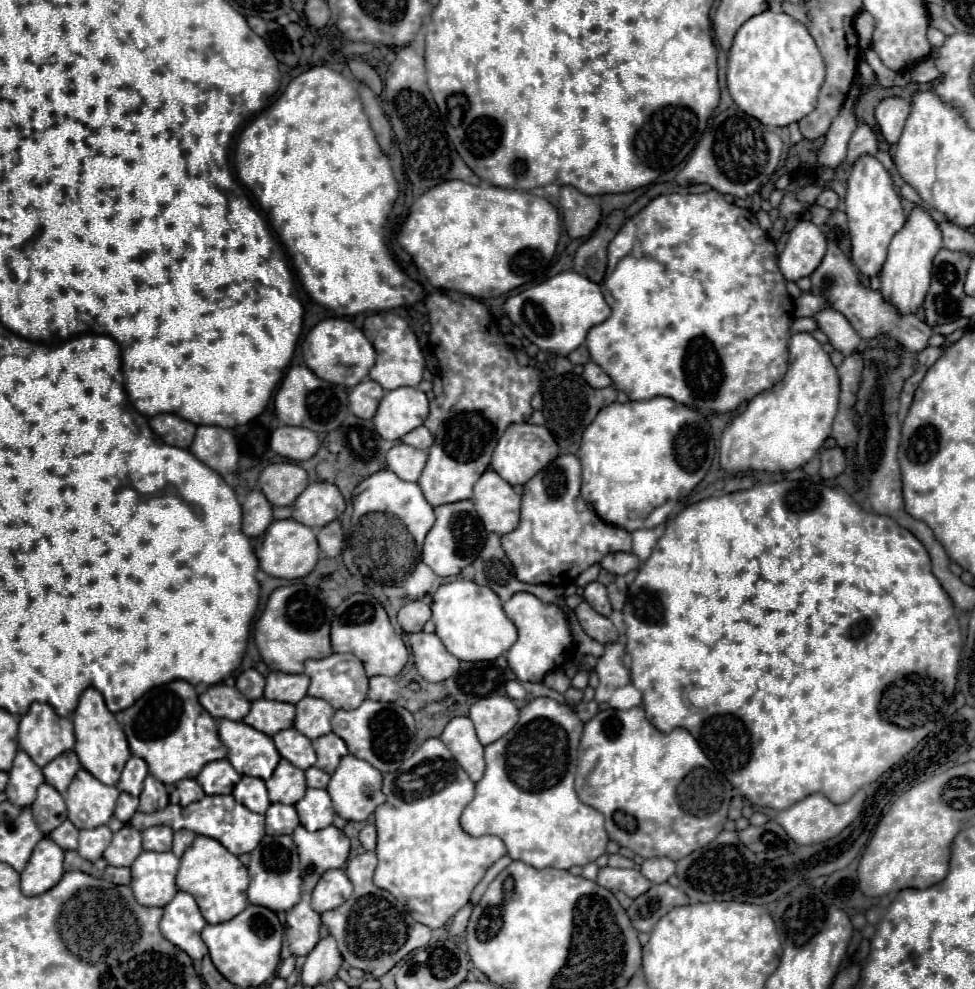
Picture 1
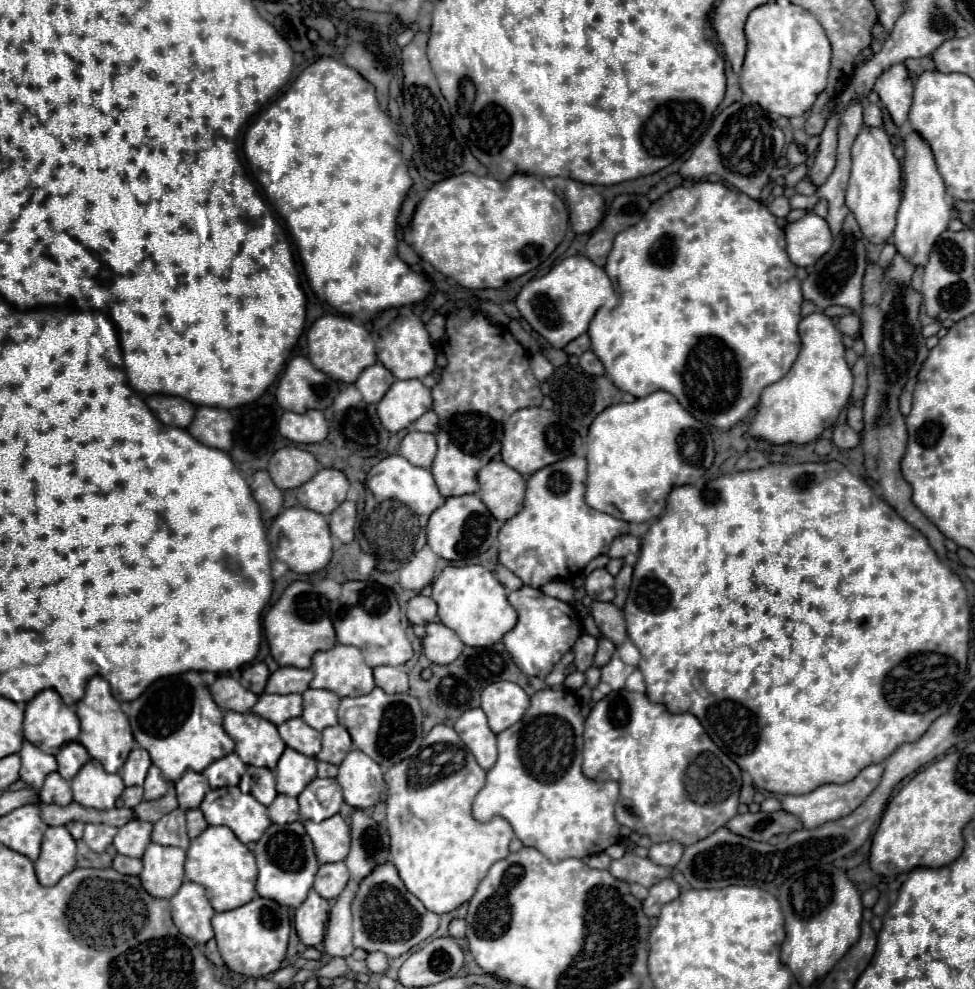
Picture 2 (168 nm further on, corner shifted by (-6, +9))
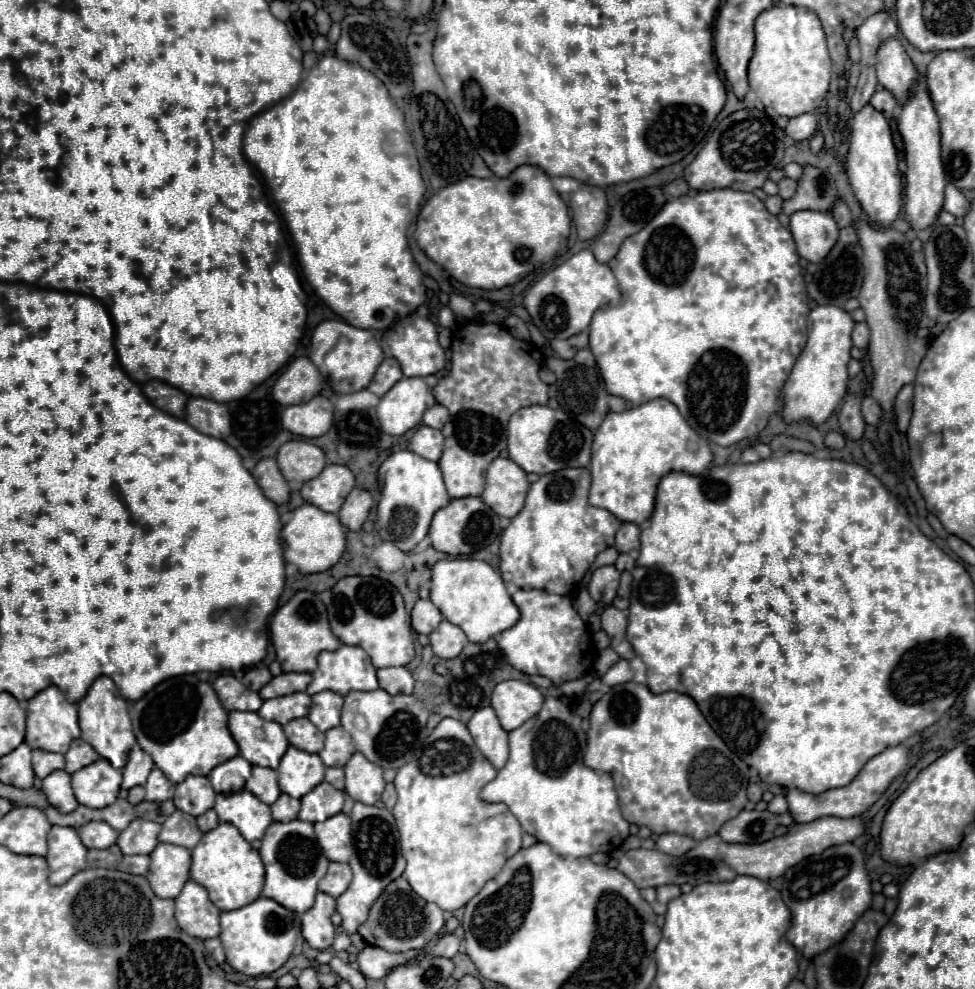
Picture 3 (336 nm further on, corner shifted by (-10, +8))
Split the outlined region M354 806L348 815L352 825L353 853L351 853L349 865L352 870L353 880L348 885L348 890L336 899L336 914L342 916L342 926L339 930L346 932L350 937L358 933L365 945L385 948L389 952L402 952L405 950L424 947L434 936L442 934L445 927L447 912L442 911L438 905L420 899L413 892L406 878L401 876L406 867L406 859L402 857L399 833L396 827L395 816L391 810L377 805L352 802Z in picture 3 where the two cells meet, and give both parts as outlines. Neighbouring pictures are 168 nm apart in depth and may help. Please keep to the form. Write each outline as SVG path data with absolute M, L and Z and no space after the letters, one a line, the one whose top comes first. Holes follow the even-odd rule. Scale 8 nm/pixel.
M352 802L354 806L348 815L352 825L353 853L349 865L353 880L348 890L336 899L336 914L342 916L342 926L339 930L346 932L350 937L358 932L359 926L368 919L370 907L379 898L384 888L399 878L406 867L406 859L402 857L399 833L396 827L395 816L391 810L377 805Z
M403 876L392 880L379 898L370 907L368 919L359 926L358 934L363 938L365 945L385 948L389 952L402 952L405 950L424 947L434 936L442 934L445 927L447 912L442 911L438 905L420 899L413 892L412 887Z

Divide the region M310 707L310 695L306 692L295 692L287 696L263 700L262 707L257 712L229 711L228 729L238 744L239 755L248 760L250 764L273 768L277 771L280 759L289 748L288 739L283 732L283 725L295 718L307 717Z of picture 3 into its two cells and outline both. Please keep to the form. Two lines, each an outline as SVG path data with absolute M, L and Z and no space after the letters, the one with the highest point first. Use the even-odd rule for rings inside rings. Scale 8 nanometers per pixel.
M295 692L287 696L263 700L262 707L257 710L257 713L264 720L285 725L295 718L307 717L310 707L310 695L306 692Z
M229 711L228 729L248 763L277 771L289 748L283 725L264 720L257 712Z

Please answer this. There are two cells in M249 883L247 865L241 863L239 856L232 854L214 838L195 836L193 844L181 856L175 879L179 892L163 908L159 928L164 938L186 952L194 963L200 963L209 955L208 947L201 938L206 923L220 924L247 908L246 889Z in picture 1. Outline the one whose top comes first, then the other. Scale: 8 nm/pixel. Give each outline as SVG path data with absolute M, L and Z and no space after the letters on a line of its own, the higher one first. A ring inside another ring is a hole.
M195 836L193 844L181 856L180 867L175 879L179 891L194 896L200 913L206 923L220 924L237 916L249 905L246 889L250 883L247 865L243 865L239 856L224 848L218 840L208 836Z
M179 891L163 908L159 928L166 940L186 952L194 963L200 963L209 955L201 932L206 927L194 896Z

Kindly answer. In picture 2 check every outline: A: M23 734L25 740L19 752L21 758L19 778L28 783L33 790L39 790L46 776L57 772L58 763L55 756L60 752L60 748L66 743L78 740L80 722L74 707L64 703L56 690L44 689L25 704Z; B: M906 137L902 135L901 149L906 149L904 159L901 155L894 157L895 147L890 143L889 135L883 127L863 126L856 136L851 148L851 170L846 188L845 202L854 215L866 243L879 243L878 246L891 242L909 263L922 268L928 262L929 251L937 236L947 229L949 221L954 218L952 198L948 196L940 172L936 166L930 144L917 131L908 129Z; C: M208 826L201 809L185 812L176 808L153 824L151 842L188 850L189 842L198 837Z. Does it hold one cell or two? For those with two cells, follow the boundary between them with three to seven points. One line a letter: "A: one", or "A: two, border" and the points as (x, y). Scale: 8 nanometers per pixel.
A: two, border (24, 740), (28, 740), (45, 752), (55, 755)
B: two, border (901, 159), (901, 197), (890, 240)
C: two, border (185, 812), (186, 832), (190, 840)

